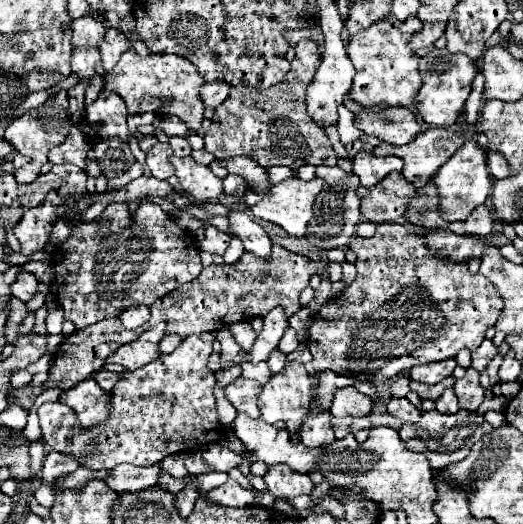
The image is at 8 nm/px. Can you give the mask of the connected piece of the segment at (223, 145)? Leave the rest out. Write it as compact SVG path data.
M305 41L297 45L295 59L291 61L291 69L287 77L283 77L281 83L273 85L271 89L245 89L245 87L233 87L231 95L215 109L215 115L211 119L211 127L205 135L205 149L213 153L217 159L221 157L233 157L233 155L245 155L255 159L263 167L273 167L273 165L285 165L285 167L301 167L305 163L309 165L335 165L337 155L333 151L333 145L325 133L305 111L305 91L317 71L317 65L321 63L321 51L313 41Z

